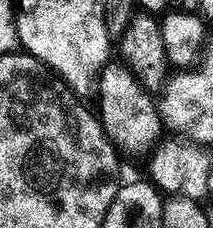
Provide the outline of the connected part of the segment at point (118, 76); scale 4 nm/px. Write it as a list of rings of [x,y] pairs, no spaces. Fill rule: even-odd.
[[[122,62],[104,64],[97,77],[97,96],[99,92],[99,108],[97,115],[107,131],[111,143],[120,153],[128,152],[131,156],[139,156],[160,143],[165,132],[165,125],[159,118],[159,110],[152,93],[137,82],[137,78]],[[160,135],[160,136],[159,136]]]

